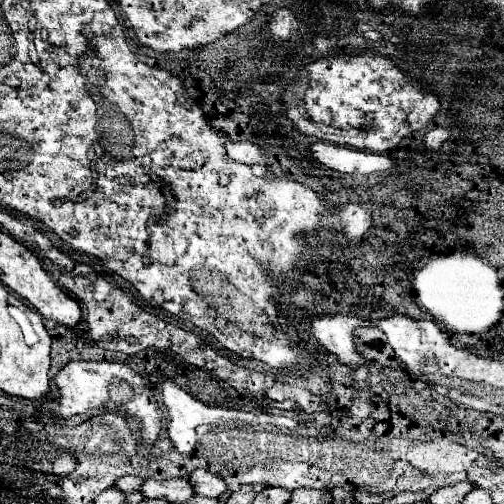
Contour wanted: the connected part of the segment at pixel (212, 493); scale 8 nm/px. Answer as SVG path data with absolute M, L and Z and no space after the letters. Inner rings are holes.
M199 468L195 470L191 476L189 476L189 484L193 488L195 494L201 494L201 496L209 496L209 498L217 498L219 494L223 494L227 490L225 482L221 478L217 478L215 474Z

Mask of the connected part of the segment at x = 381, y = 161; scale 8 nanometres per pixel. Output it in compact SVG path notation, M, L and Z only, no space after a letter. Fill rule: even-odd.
M329 142L313 144L313 158L325 164L331 170L339 170L345 174L371 174L389 170L393 166L393 160L383 154L373 152L361 152L347 146L337 146Z

